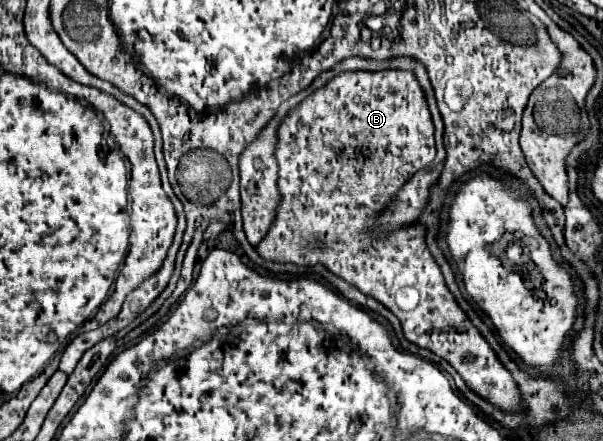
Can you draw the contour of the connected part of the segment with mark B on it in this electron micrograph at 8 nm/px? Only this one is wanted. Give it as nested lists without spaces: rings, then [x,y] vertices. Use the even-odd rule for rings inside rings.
[[[400,70],[338,74],[324,88],[310,94],[300,106],[296,106],[278,130],[276,158],[280,164],[278,184],[282,204],[268,238],[264,238],[256,250],[266,260],[294,262],[304,266],[322,262],[336,276],[352,282],[364,294],[374,296],[388,310],[392,310],[402,322],[404,336],[450,362],[476,394],[492,404],[498,404],[502,410],[520,410],[522,400],[516,382],[512,380],[510,372],[502,368],[500,360],[496,360],[494,350],[470,324],[468,316],[460,310],[454,296],[446,288],[442,272],[426,248],[424,228],[418,224],[408,224],[394,234],[384,236],[384,240],[372,240],[368,236],[372,216],[376,216],[376,212],[380,212],[380,208],[392,200],[396,188],[400,188],[408,176],[428,166],[432,156],[436,156],[432,118],[424,94],[420,92],[420,86],[412,74]]]

